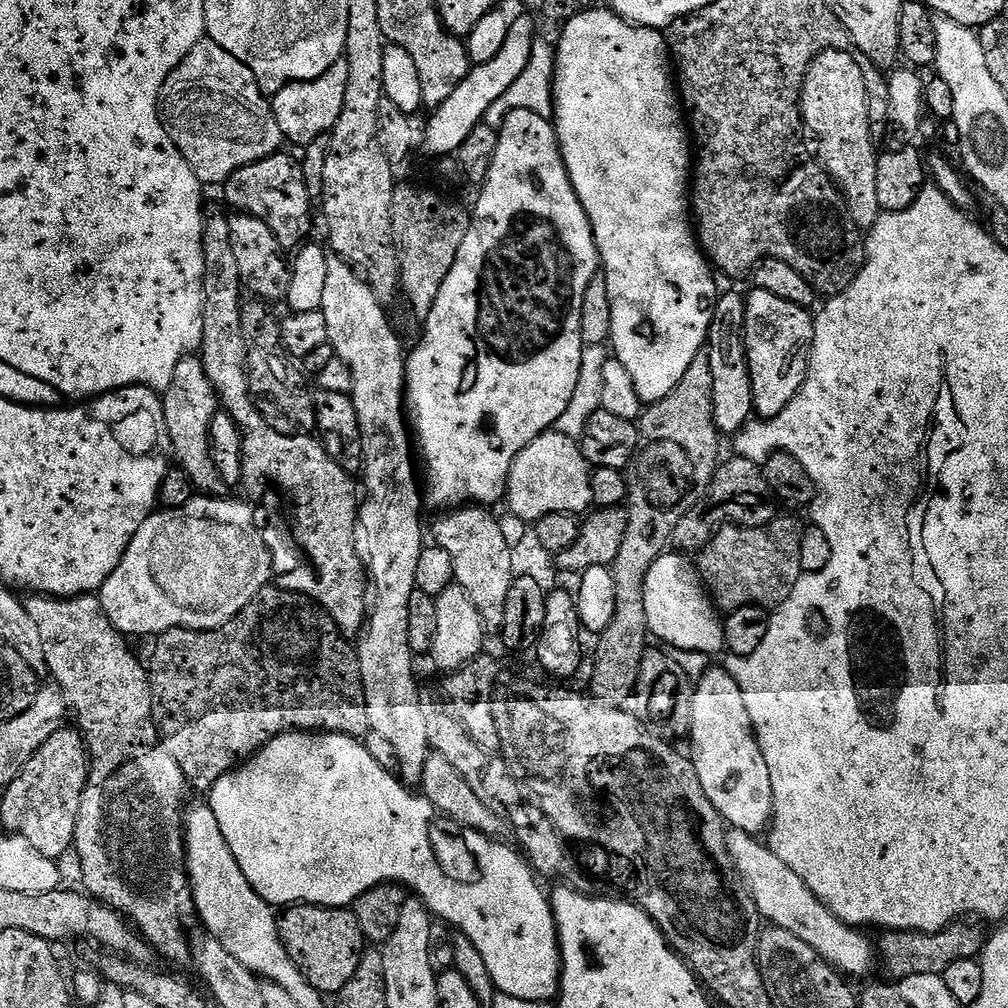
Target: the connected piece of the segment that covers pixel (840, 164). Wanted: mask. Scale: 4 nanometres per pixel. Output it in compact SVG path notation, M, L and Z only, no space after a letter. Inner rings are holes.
M826 50L814 58L804 79L804 88L800 91L802 124L820 139L823 167L836 181L850 209L852 223L861 230L874 227L882 215L876 181L878 148L872 145L868 103L870 97L866 90L866 78L862 70L858 70L858 62L852 52Z

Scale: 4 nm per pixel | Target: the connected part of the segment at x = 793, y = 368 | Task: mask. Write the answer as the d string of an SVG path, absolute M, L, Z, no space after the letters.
M752 288L749 293L744 305L744 359L752 383L752 411L761 420L773 420L778 414L782 414L782 410L786 410L786 406L804 384L816 325L809 309L794 306L786 302L786 298L778 298L761 288Z

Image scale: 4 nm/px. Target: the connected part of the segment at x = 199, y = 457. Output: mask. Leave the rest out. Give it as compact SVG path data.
M195 355L187 356L178 366L174 366L174 374L170 378L170 386L162 393L164 402L164 430L167 443L170 445L170 456L181 471L190 477L201 493L216 494L221 490L221 477L213 471L212 444L208 441L208 430L212 420L218 415L216 391L204 369L203 359Z

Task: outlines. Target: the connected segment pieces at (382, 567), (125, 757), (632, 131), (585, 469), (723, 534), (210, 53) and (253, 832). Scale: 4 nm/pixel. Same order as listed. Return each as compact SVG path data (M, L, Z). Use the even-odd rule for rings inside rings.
M332 258L329 259L328 265L326 266L326 282L323 283L323 293L322 293L322 302L321 306L319 308L319 311L321 314L326 318L326 334L328 335L328 343L331 344L332 348L336 351L336 355L342 362L346 362L346 366L350 370L350 374L352 375L352 390L351 390L351 398L354 402L354 414L358 414L358 426L360 427L360 447L358 449L358 456L359 459L364 459L364 484L362 480L362 499L359 501L358 504L358 511L356 513L356 553L358 554L358 558L364 563L364 571L370 581L370 592L371 592L371 600L370 600L370 611L366 617L366 623L358 637L358 643L355 645L356 650L356 658L360 661L360 673L362 674L362 686L364 687L364 693L366 694L366 718L368 719L368 727L371 729L371 731L377 732L378 734L382 734L382 738L386 738L386 742L390 742L391 749L394 750L394 754L396 755L396 762L398 765L398 776L401 781L405 785L408 786L416 786L421 783L424 779L424 767L426 766L426 762L428 761L429 755L430 755L430 749L428 747L428 739L426 738L426 722L422 719L422 706L420 705L420 697L421 697L421 691L416 690L416 676L414 673L412 673L412 659L414 659L414 653L412 651L412 647L410 646L410 634L408 633L408 619L410 618L410 594L414 594L417 592L416 590L416 575L418 574L418 554L421 550L423 550L424 547L426 547L426 540L424 540L424 532L426 536L426 528L423 528L422 525L420 525L420 504L422 508L422 488L420 485L420 488L418 485L416 485L416 472L414 469L412 469L412 452L414 456L414 444L413 441L410 439L410 432L409 429L406 427L406 405L404 402L404 366L406 363L406 348L403 348L402 345L400 345L400 340L398 337L396 337L396 332L394 329L392 329L392 324L390 321L388 321L388 316L386 313L384 313L383 308L385 308L382 305L382 301L380 301L379 298L374 294L374 290L372 287L365 282L364 277L360 275L360 273L354 271L352 267L346 263L346 261L339 259L339 258Z
M32 594L24 600L26 614L34 621L34 627L38 629L39 642L42 642L42 654L44 655L44 668L49 672L58 685L67 707L72 708L80 715L78 728L86 737L86 751L89 758L88 785L84 788L82 802L78 810L78 822L76 823L76 838L74 841L74 856L80 859L80 880L83 891L91 896L93 900L113 908L119 912L125 920L131 922L136 931L143 936L144 941L152 945L155 955L164 960L169 960L172 964L184 964L193 959L194 948L188 944L188 936L184 933L184 919L195 913L196 904L192 901L192 881L188 879L188 870L184 859L184 817L185 813L180 812L180 803L184 800L184 795L190 792L190 785L187 778L182 774L178 762L170 758L170 754L164 749L160 742L160 734L156 730L156 722L152 719L152 687L148 685L148 669L134 653L128 649L129 641L119 630L112 626L106 618L99 595L89 594L87 596L70 596L67 598L53 598L51 596L41 596Z
M607 7L604 8L592 8L589 12L577 11L576 15L569 18L559 29L559 32L561 31L560 41L557 39L554 44L556 81L552 83L554 127L568 177L586 210L592 233L596 239L604 285L606 290L610 290L611 351L614 353L614 359L622 362L622 366L626 366L630 378L634 378L634 390L638 390L638 398L645 405L649 405L666 398L666 394L670 394L670 390L674 390L674 386L678 386L678 382L682 378L682 374L686 374L690 362L694 362L696 355L705 347L708 327L712 321L712 309L718 299L715 280L717 277L714 275L709 261L702 255L702 249L694 235L693 225L690 223L690 200L686 193L690 188L690 169L694 164L694 152L690 147L690 132L686 127L686 116L682 111L681 97L678 92L676 96L676 88L672 85L671 78L668 77L670 53L665 33L654 28L640 28L637 24L629 24L615 12Z
M555 430L543 432L514 458L508 475L507 511L525 522L535 522L559 512L587 513L593 507L591 477L590 465L573 437Z
M780 516L761 527L728 525L717 529L698 558L700 579L717 609L727 614L746 605L774 610L784 604L804 575L801 570L802 532L801 524Z
M202 39L190 54L166 78L160 91L160 121L168 132L174 146L186 158L190 170L200 179L201 185L223 185L225 180L234 174L234 170L242 170L242 166L250 166L267 156L281 151L285 143L282 130L272 113L272 101L260 89L254 74L234 54L222 50L210 39Z
M283 732L281 736L275 736L268 744L265 744L255 756L251 756L250 759L245 760L239 768L228 772L222 778L218 778L218 782L214 782L214 786L207 793L206 803L208 807L214 810L214 818L218 818L218 826L222 830L222 838L226 838L226 846L230 846L230 854L234 854L234 858L238 862L238 866L242 866L242 874L246 874L246 882L250 882L250 886L257 892L261 898L273 906L295 906L297 904L318 904L322 908L348 908L355 904L357 898L362 894L366 894L366 890L370 890L374 886L378 886L382 883L398 884L405 889L411 890L413 888L415 899L421 900L422 903L428 907L429 912L433 917L439 918L443 923L451 926L455 931L460 932L466 938L470 938L470 942L474 942L474 946L478 946L478 954L482 954L483 960L486 962L486 970L490 970L490 978L494 978L497 989L505 996L513 996L514 998L526 998L530 1002L542 1002L543 1000L552 1002L560 995L560 969L562 967L560 963L560 936L556 932L556 920L552 917L552 905L549 897L544 896L544 892L540 889L541 881L538 879L537 873L532 871L532 865L528 863L527 859L511 843L500 844L499 839L483 836L480 832L475 832L473 828L463 828L461 824L456 824L454 821L448 819L446 816L442 816L439 810L428 801L423 794L417 794L416 796L409 787L406 787L389 769L378 766L378 762L374 762L374 758L370 758L370 754L366 751L363 743L357 737L343 736L337 732Z

